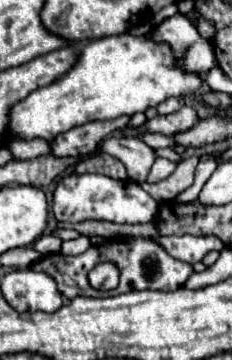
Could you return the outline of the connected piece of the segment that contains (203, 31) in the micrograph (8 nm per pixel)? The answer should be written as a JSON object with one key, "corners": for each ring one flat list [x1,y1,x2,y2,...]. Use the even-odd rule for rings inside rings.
{"corners":[[201,20,199,24,197,24,197,32,199,32,199,36,201,38,205,38,205,40,213,40,215,38,215,22,211,22,211,20]]}

